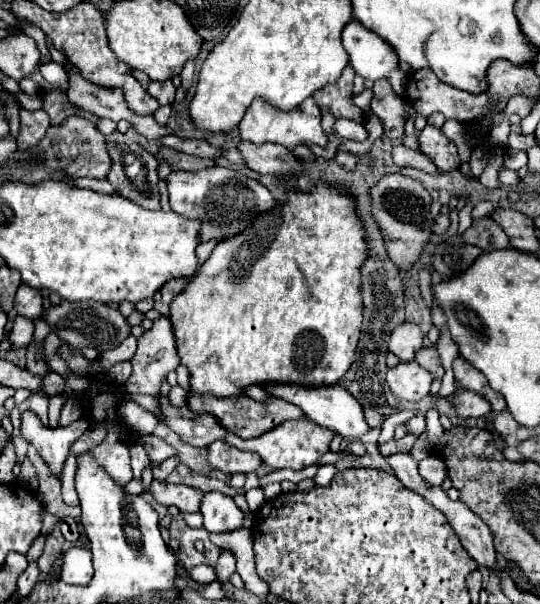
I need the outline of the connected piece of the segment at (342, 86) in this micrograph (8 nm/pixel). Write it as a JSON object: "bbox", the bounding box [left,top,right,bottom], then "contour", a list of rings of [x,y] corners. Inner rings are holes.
{"bbox":[313,65,363,123],"contour":[[[347,65],[343,69],[341,77],[335,83],[325,85],[317,93],[313,93],[313,99],[321,109],[329,109],[335,117],[345,117],[345,119],[353,119],[353,121],[361,123],[363,111],[359,107],[355,107],[351,101],[353,77],[355,77],[355,69],[351,65]]]}

